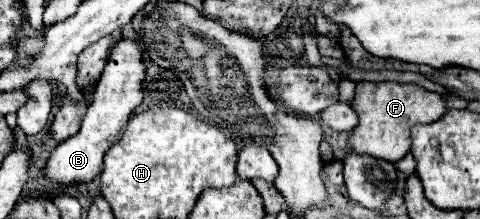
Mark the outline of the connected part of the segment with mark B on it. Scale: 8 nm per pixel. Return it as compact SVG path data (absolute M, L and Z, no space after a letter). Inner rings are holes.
M121 38L113 46L109 62L105 66L105 72L103 72L99 84L95 86L93 100L87 108L81 130L51 152L51 158L45 168L45 176L49 180L65 186L65 184L73 184L73 182L89 182L101 172L103 156L105 156L107 148L111 144L115 144L115 140L119 140L119 136L123 134L123 128L127 128L129 116L143 102L141 84L145 80L145 72L147 72L147 66L143 64L143 52L141 52L139 42Z

